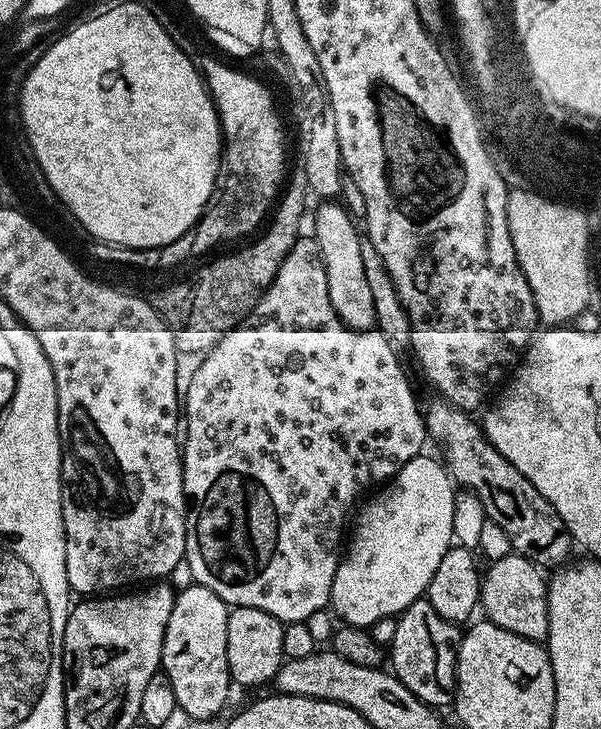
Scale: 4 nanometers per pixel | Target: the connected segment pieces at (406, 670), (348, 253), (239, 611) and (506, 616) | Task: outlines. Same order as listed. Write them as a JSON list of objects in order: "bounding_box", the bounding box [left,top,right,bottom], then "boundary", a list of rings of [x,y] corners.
[{"bounding_box":[390,598,461,710],"boundary":[[[426,598],[415,600],[400,613],[390,645],[391,671],[410,691],[431,708],[444,710],[456,698],[456,652],[460,649],[461,629],[451,624]]]},{"bounding_box":[314,202,375,332],"boundary":[[[324,202],[316,212],[316,233],[314,239],[320,247],[320,257],[326,266],[326,286],[330,286],[330,302],[338,318],[347,328],[356,332],[369,331],[375,325],[374,298],[370,294],[370,285],[366,283],[366,274],[362,270],[361,233],[356,233],[352,225],[353,217],[340,202]]]},{"bounding_box":[226,607,286,688],"boundary":[[[233,607],[228,612],[226,626],[226,658],[231,683],[241,684],[244,688],[256,688],[259,684],[271,685],[286,659],[282,650],[283,633],[282,621],[266,614],[266,610]]]},{"bounding_box":[479,554,548,642],"boundary":[[[509,554],[491,561],[480,582],[479,607],[491,622],[522,638],[544,642],[548,639],[548,580],[533,560]]]}]

